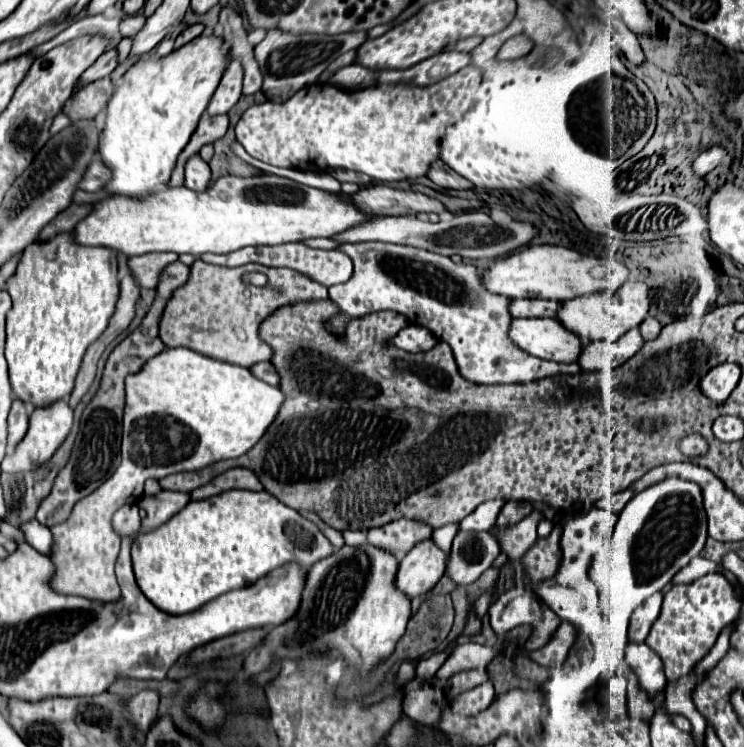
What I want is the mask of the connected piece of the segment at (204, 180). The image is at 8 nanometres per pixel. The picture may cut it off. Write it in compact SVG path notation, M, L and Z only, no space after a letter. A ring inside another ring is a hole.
M194 153L186 161L186 187L194 191L204 191L208 183L210 183L210 167L198 153Z

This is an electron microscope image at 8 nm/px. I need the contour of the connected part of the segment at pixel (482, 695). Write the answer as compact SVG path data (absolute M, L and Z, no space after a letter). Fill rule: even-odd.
M484 681L474 689L468 689L464 693L460 693L458 697L452 699L452 709L456 713L462 715L474 715L478 713L478 709L482 711L484 707L488 707L488 703L494 699L494 685L492 681Z

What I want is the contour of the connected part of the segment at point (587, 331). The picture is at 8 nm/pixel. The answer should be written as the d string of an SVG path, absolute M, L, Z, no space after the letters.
M628 281L616 295L608 293L596 293L596 295L584 295L576 297L572 301L564 301L564 307L558 315L558 319L568 327L570 331L576 331L576 335L582 337L582 341L606 341L616 343L620 335L626 335L630 329L638 327L650 309L648 299L648 287L640 281Z

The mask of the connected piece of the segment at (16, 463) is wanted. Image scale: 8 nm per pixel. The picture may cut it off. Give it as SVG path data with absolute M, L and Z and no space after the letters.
M60 399L48 407L36 407L30 413L30 423L28 423L28 431L26 431L24 439L14 447L14 451L10 455L4 457L2 471L16 473L16 471L32 471L32 469L40 467L40 463L46 463L54 455L54 451L60 447L60 443L70 433L70 427L72 427L72 409L68 407L68 403L64 399Z

